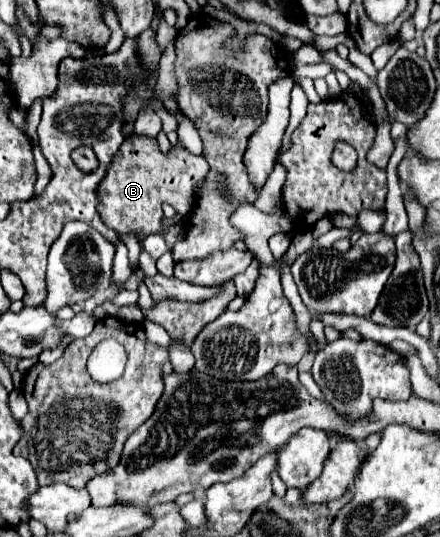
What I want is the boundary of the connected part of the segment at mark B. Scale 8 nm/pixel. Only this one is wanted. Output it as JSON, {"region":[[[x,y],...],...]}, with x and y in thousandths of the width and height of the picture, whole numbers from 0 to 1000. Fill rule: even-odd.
{"region":[[[286,255],[277,274],[255,296],[255,307],[223,348],[227,367],[255,367],[245,419],[259,423],[277,438],[305,434],[314,449],[327,449],[336,438],[368,438],[382,464],[391,467],[395,456],[423,445],[418,423],[405,419],[373,419],[368,382],[386,378],[405,397],[427,397],[441,382],[436,348],[450,333],[459,333],[477,318],[477,307],[464,292],[427,285],[418,274],[395,274],[382,289],[359,277],[355,259],[336,255]]]}

